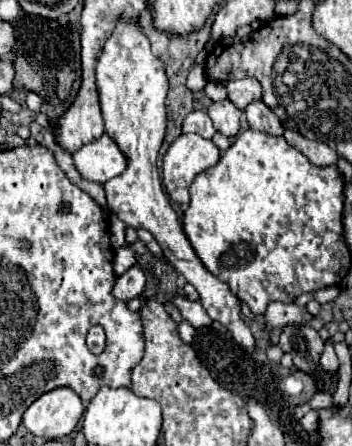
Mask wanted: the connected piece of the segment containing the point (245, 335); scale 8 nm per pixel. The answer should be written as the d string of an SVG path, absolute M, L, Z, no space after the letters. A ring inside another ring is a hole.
M118 21L112 35L104 43L102 55L96 63L96 87L104 117L106 133L118 143L118 147L126 153L130 165L128 169L104 183L106 199L110 209L134 229L148 229L158 245L164 251L166 261L180 273L184 279L196 287L200 293L200 303L206 309L212 321L222 323L234 341L244 347L248 353L254 351L254 335L250 327L244 323L240 313L240 299L234 297L230 287L224 281L218 281L198 259L194 253L182 223L172 209L168 195L162 189L162 181L156 169L156 159L160 145L166 133L166 93L168 93L168 77L164 71L164 63L150 53L150 41L138 21Z

